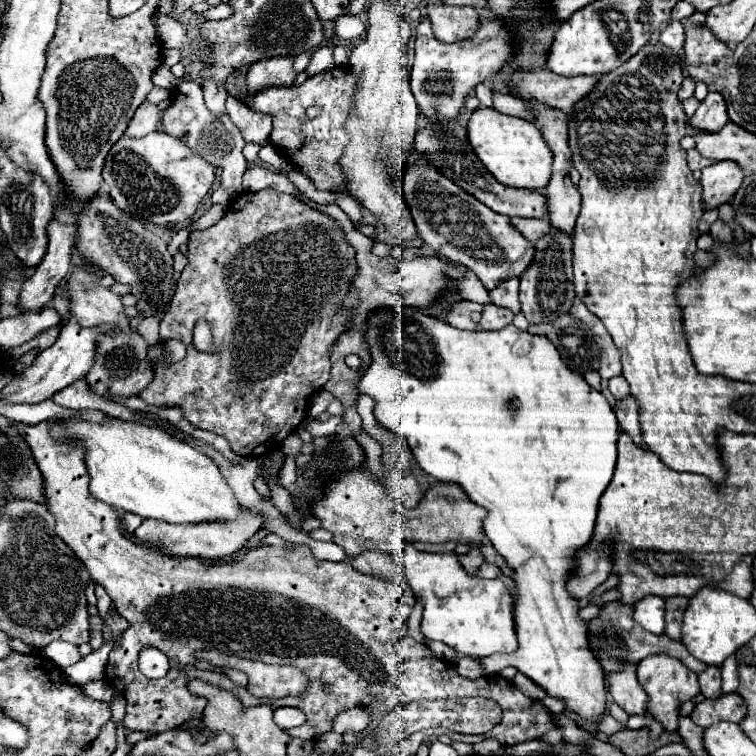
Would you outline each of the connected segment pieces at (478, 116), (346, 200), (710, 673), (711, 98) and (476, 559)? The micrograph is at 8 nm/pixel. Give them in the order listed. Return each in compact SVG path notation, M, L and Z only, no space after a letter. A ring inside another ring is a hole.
M478 109L468 121L468 139L478 159L502 185L532 191L542 191L548 185L554 155L534 123L498 113L496 109Z
M338 189L338 191L334 191L334 195L336 195L336 203L342 207L342 211L346 211L350 215L350 219L356 223L360 217L360 205L348 195L346 189Z
M708 667L704 673L698 675L698 681L700 681L700 693L706 697L706 699L714 699L714 697L720 697L722 689L722 679L720 679L720 669L718 667Z
M708 93L708 97L700 103L698 111L690 119L692 127L698 131L708 131L716 133L722 129L722 125L728 123L728 113L726 113L726 103L720 93Z
M480 547L470 549L468 555L460 555L460 563L464 565L466 571L470 571L472 575L476 575L476 573L478 573L478 567L484 563L484 557L482 557L482 553L480 553Z

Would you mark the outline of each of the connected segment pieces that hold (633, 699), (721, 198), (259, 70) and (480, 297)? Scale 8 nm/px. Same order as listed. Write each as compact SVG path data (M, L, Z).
M634 665L612 671L610 679L608 679L608 687L610 687L608 691L610 691L612 699L628 715L644 715L646 713L648 697L636 679L636 667Z
M722 161L706 167L702 171L702 205L704 209L718 209L730 203L738 187L742 185L744 173L734 165L734 161Z
M292 57L264 59L254 63L246 73L246 97L252 99L258 91L268 87L290 87L296 77L292 63Z
M454 265L454 267L458 267L464 273L464 279L458 283L460 293L468 301L474 301L474 303L480 303L480 305L490 305L492 301L488 297L488 291L482 289L482 283L474 277L474 273L470 273L470 269L462 269L462 265Z

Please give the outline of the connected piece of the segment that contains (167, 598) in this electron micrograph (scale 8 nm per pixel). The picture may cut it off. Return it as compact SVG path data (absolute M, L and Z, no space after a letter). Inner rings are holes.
M42 421L38 425L20 425L14 427L24 437L24 441L30 445L34 459L38 461L38 467L44 475L44 493L46 493L46 505L50 513L56 517L56 533L62 537L62 541L76 553L76 557L86 565L90 577L106 589L106 593L112 597L118 613L128 619L130 627L124 631L120 645L112 649L104 681L112 685L116 693L120 693L126 699L126 717L124 727L130 731L170 731L176 727L182 727L182 723L188 723L192 719L200 719L202 711L206 707L204 697L196 697L188 691L188 681L202 679L214 687L230 691L242 705L256 707L266 704L273 709L279 707L296 707L304 711L306 723L314 729L314 739L322 737L330 731L332 721L338 713L354 707L364 707L370 713L370 723L364 729L364 733L372 731L374 723L380 721L398 701L408 697L410 683L428 683L428 685L458 685L460 693L470 693L470 685L482 685L486 687L484 693L492 695L492 699L502 707L502 721L492 729L492 733L486 735L460 735L450 729L428 729L414 733L409 737L409 742L420 746L424 739L437 738L436 735L448 735L452 741L464 741L464 743L478 743L488 737L498 739L504 745L516 745L528 739L536 739L536 729L542 729L542 735L550 729L554 729L552 715L546 711L546 707L540 701L532 701L522 691L518 691L508 679L496 675L496 683L488 677L480 679L466 679L458 675L458 671L452 667L450 661L438 659L426 645L418 643L408 635L408 617L412 613L412 607L416 603L414 591L408 585L398 585L394 581L384 581L372 575L358 573L348 561L330 563L330 561L318 561L312 551L306 545L296 545L294 549L280 549L272 545L262 545L252 551L238 551L240 559L234 563L222 563L206 567L200 559L194 557L182 557L174 559L162 553L154 553L154 549L144 549L142 545L134 545L122 533L118 533L118 513L94 499L88 491L88 471L84 463L84 447L72 441L54 441L50 437L50 425L52 421ZM144 647L156 647L170 659L170 671L162 679L148 679L138 669L138 655ZM198 649L218 649L236 657L262 661L262 663L274 663L274 665L292 665L306 673L308 685L306 689L296 697L282 697L282 699L270 699L270 697L254 697L248 695L244 687L232 685L232 681L226 675L216 675L212 671L184 671L184 667L194 665L194 651ZM324 685L330 685L332 689L326 691Z

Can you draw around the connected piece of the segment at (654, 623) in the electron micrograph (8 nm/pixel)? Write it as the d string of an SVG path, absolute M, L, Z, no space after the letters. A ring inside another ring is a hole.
M646 597L634 605L634 621L648 629L650 633L664 633L664 599L662 597Z

